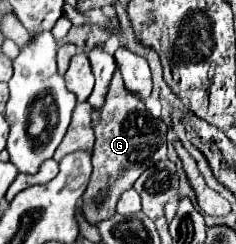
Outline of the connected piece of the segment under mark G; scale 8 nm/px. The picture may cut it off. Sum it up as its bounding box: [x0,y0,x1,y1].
[81,69,167,225]

